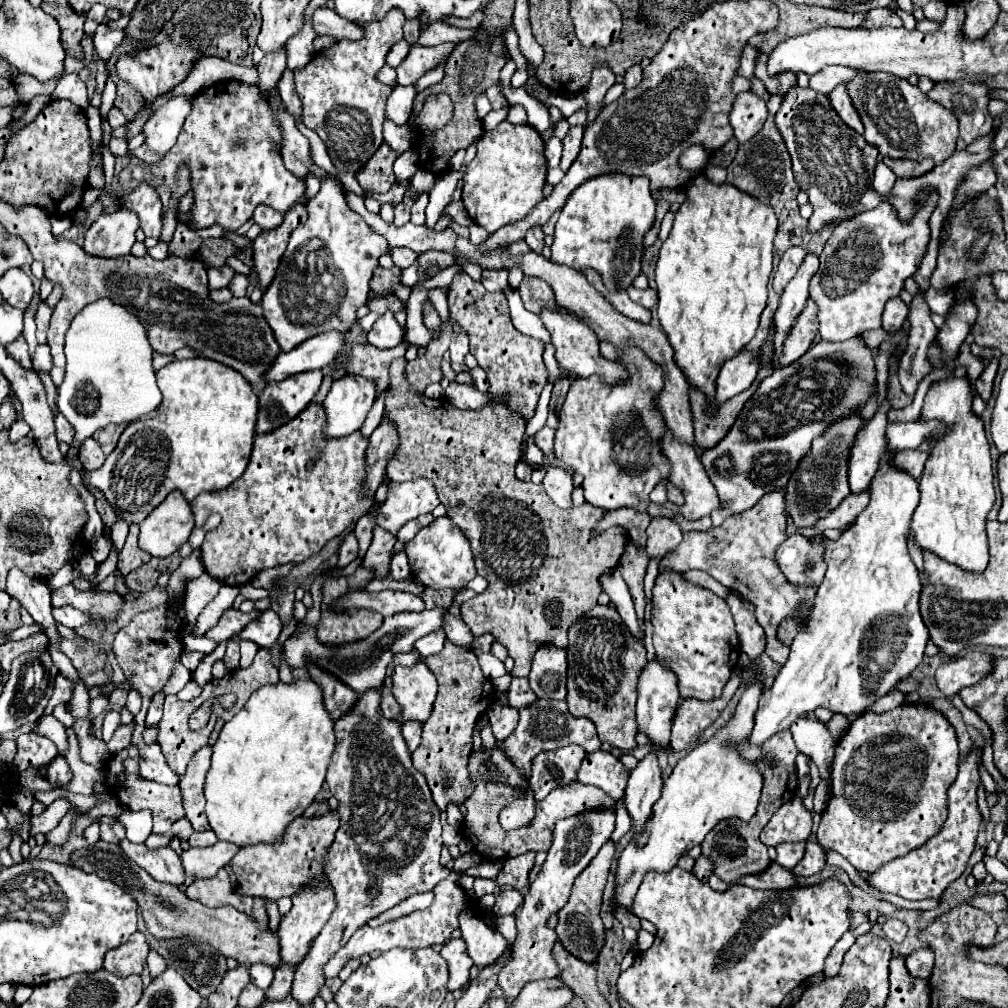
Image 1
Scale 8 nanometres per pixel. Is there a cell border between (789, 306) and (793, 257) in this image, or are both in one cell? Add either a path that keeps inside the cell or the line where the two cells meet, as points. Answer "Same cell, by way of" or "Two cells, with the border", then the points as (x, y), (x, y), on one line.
Two cells, with the border (779, 295), (782, 295), (784, 288), (790, 283), (790, 280), (794, 279), (807, 252)

